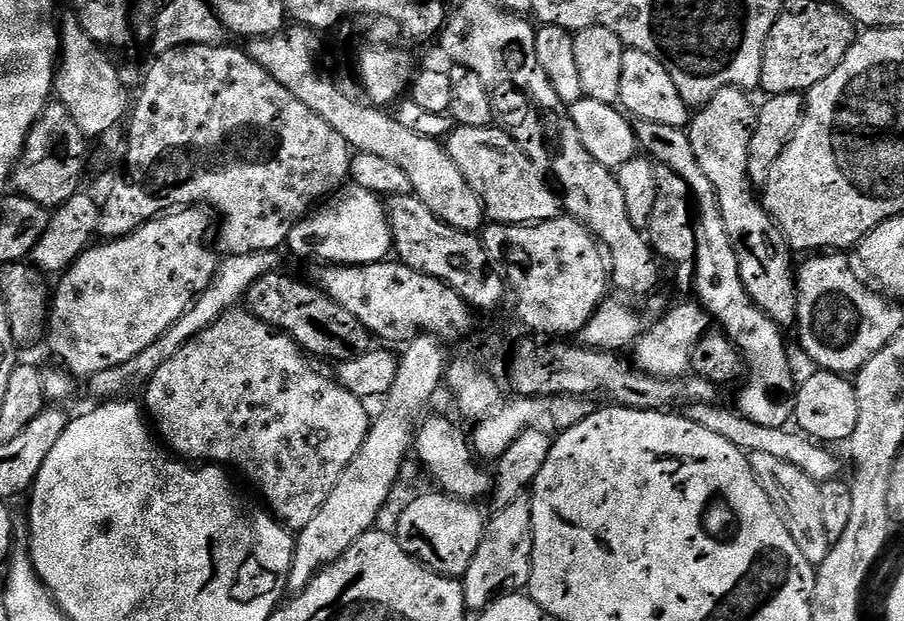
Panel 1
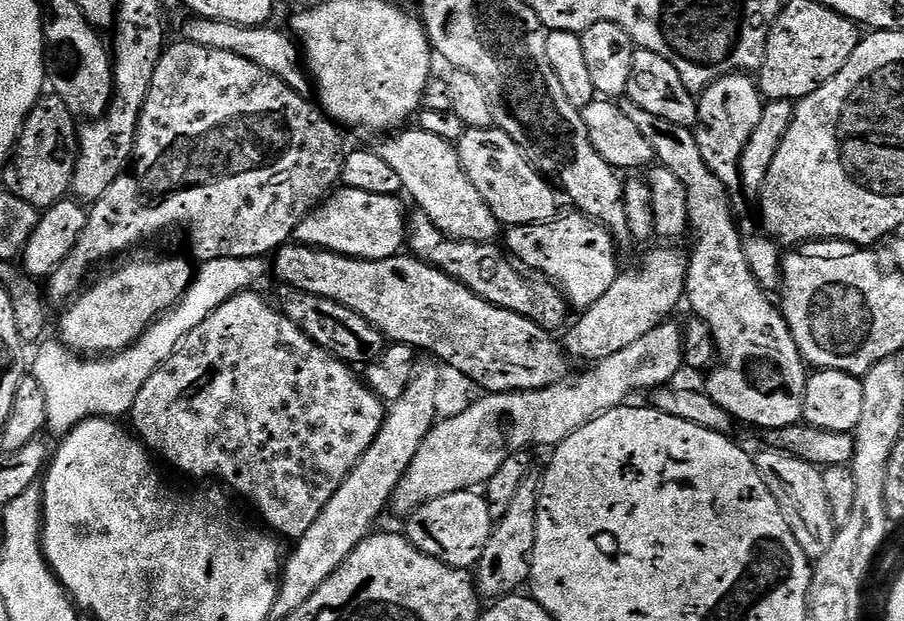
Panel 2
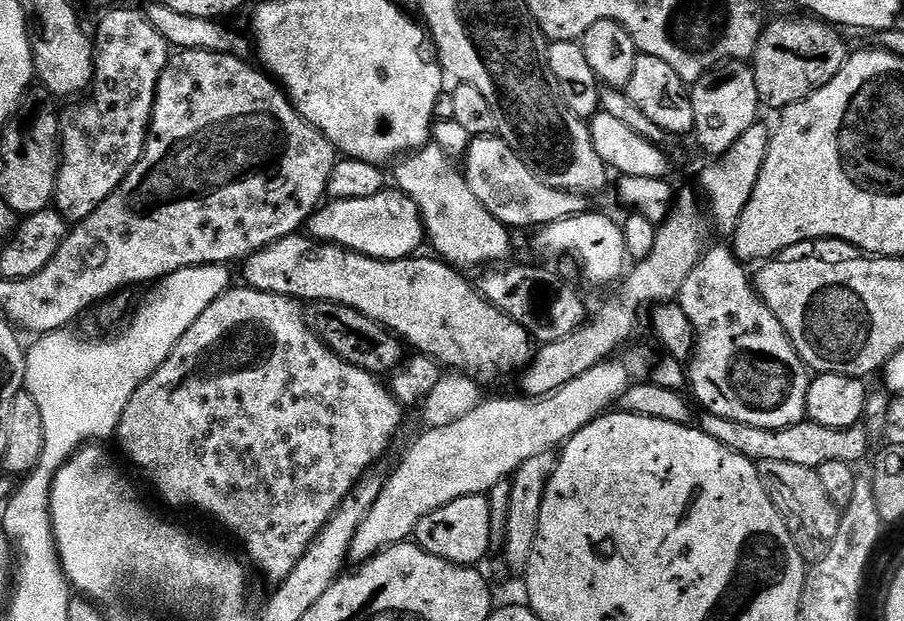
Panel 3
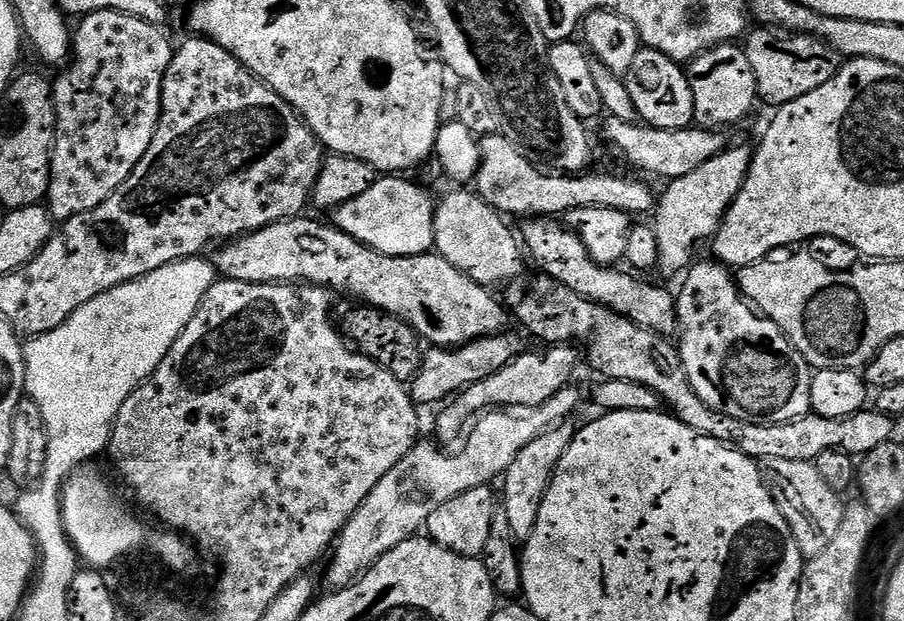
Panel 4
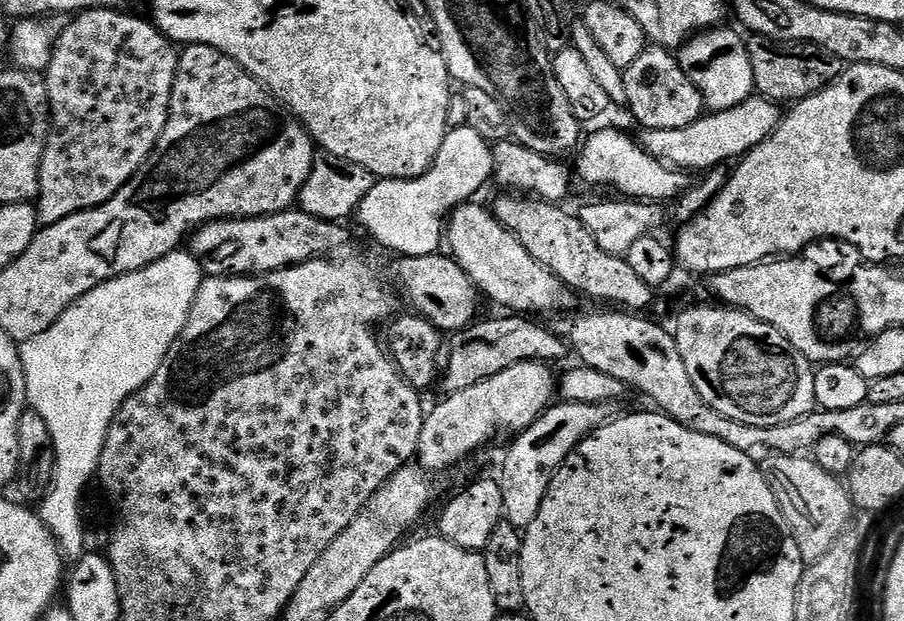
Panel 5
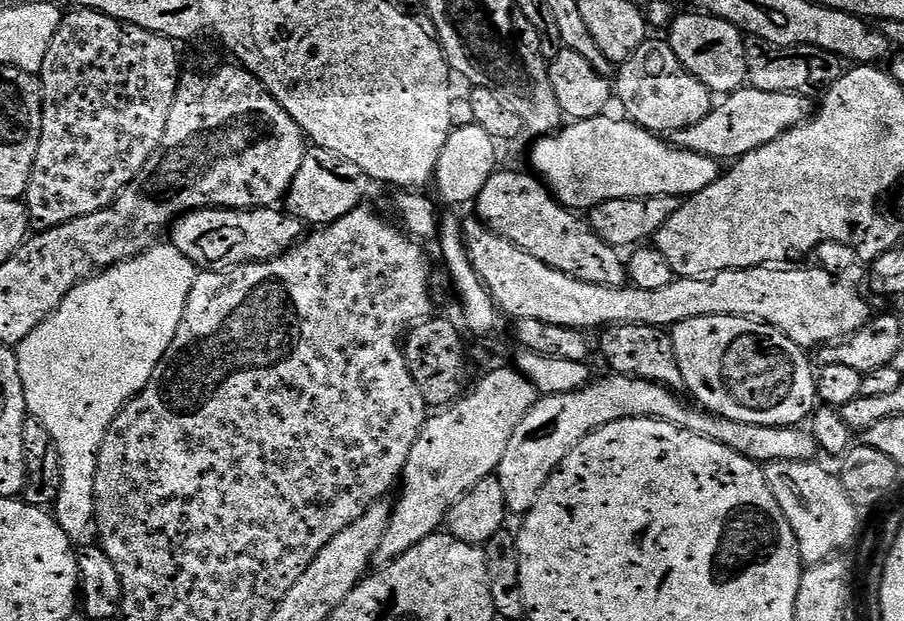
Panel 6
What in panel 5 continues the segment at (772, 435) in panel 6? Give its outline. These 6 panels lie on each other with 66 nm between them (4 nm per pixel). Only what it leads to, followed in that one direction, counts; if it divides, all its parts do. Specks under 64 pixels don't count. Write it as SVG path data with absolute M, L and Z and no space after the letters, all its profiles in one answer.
M556 402L527 430L513 439L516 441L509 446L508 453L504 456L504 469L498 473L504 503L504 520L507 523L523 530L530 526L530 522L534 522L534 518L538 518L538 510L542 510L542 502L554 474L564 465L568 455L609 419L608 410L602 404Z

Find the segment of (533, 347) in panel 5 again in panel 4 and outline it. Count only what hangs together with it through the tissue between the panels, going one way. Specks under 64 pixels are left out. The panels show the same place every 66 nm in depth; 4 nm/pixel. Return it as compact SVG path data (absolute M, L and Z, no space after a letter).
M505 330L495 336L483 336L469 344L461 344L459 348L429 347L423 353L419 370L410 381L412 399L420 406L432 404L435 400L447 401L463 392L468 385L482 382L482 378L490 378L490 374L502 370L502 366L516 360L525 352L525 337L520 336L515 336L511 330Z

